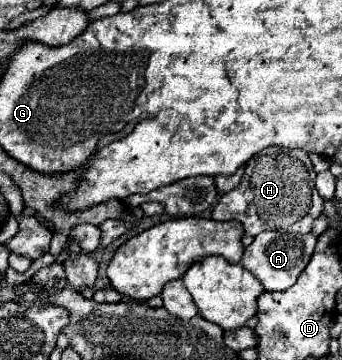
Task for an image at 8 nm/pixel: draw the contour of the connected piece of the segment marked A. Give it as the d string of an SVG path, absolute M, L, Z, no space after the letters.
M264 231L258 237L254 237L254 241L244 249L244 257L240 263L248 271L252 271L254 277L260 279L266 291L284 291L292 287L292 283L298 279L298 275L308 265L314 253L314 247L316 247L316 239L318 237L314 233L290 235L284 231Z

